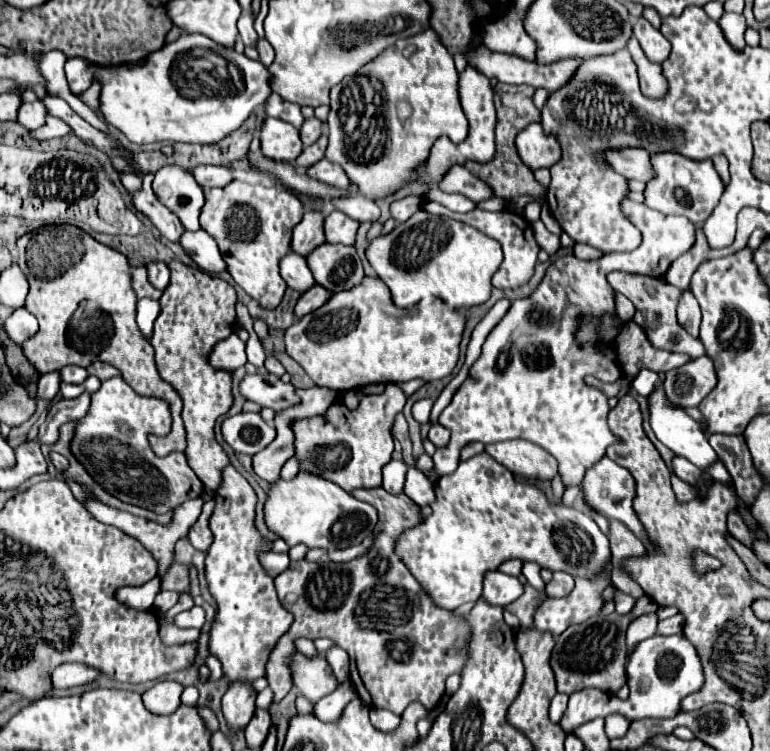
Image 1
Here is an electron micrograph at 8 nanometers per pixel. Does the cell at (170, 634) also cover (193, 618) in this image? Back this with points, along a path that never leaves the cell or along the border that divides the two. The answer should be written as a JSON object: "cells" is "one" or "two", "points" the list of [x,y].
{"cells":"two","points":[[173,621],[174,625],[177,625],[178,627],[184,629],[195,628],[200,631]]}

